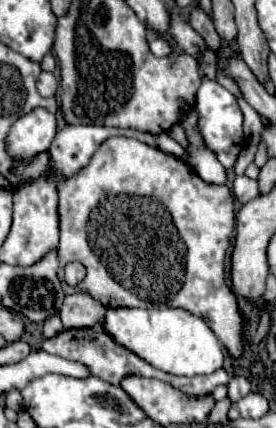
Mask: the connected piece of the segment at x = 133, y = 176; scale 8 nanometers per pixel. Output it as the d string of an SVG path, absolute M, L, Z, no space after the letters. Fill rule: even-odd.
M111 137L107 139L93 155L93 159L89 161L89 165L85 169L81 169L77 175L73 175L71 179L63 179L59 181L59 225L61 225L61 243L59 243L59 279L63 281L63 291L67 295L71 293L79 293L85 291L89 295L93 295L99 303L103 303L105 307L141 307L141 309L165 309L165 307L181 307L197 317L201 317L217 335L217 339L223 343L223 347L235 357L241 359L245 353L245 335L243 335L243 325L245 325L245 317L239 311L239 303L235 293L227 287L225 283L225 255L227 249L231 245L231 237L235 231L235 205L233 205L233 197L231 191L227 189L227 185L209 185L205 181L201 181L197 177L197 173L181 159L163 153L161 149L149 147L137 139L129 139L129 137ZM71 261L81 261L87 269L85 279L75 285L69 287L63 279L63 267ZM175 281L183 281L181 289L175 295Z

